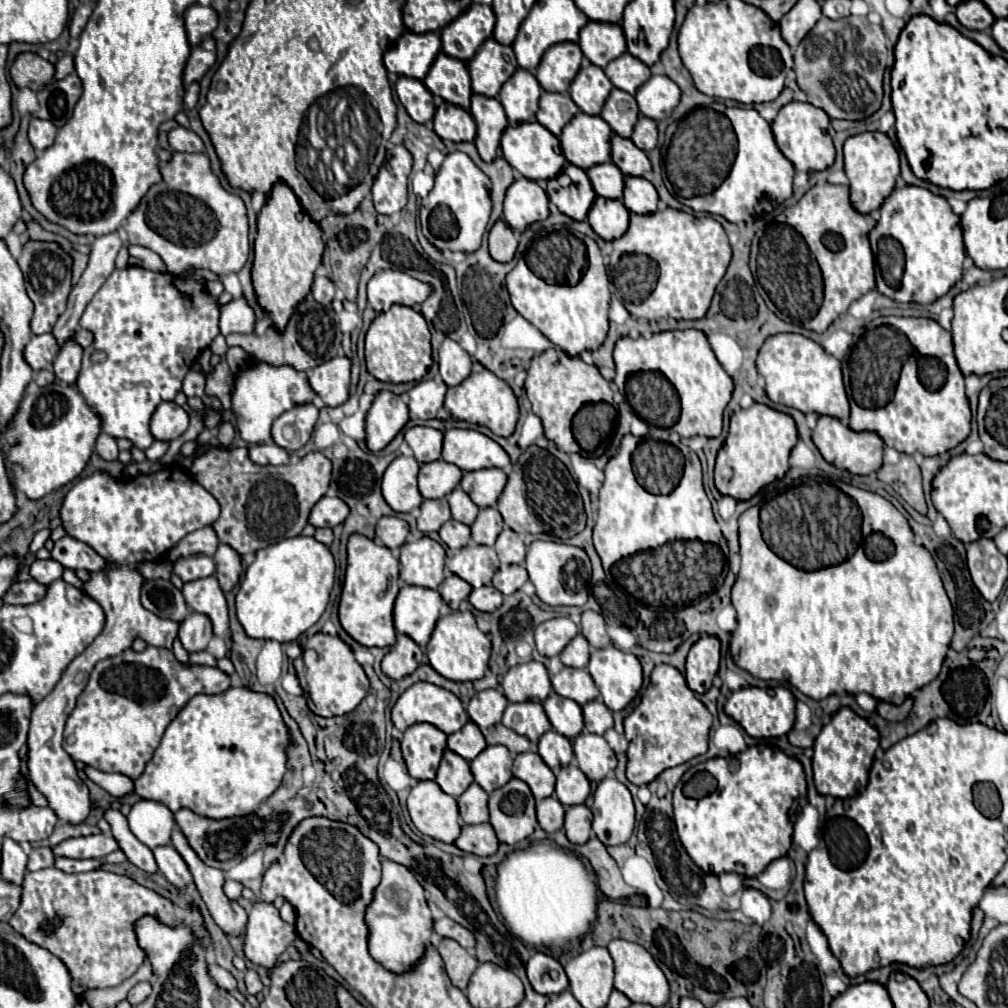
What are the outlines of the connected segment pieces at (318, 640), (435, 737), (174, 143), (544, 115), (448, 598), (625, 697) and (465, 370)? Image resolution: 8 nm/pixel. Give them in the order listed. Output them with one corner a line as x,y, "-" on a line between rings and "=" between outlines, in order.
315,633
309,637
303,655
295,659
295,671
301,687
307,685
309,709
321,717
335,717
353,711
369,691
369,679
363,667
355,661
349,645
333,635
=
431,723
411,725
401,739
403,759
409,775
423,781
435,779
441,755
447,747
447,735
=
177,127
173,131
169,131
169,143
173,147
173,151
185,151
185,153
203,153
205,145
203,141
185,127
=
543,91
539,97
539,109
537,109
537,121
545,125
553,135
561,135
561,129
573,115
579,113
579,107
573,103
569,93
549,93
=
451,573
451,575
441,583
439,593
441,593
443,601
445,601
451,609
457,609
459,603
469,597
471,587
469,587
469,583
465,583
463,579
457,579
457,575
=
615,647
593,649
587,669
611,711
625,709
643,685
641,661
633,653
=
449,337
439,347
439,373
449,387
459,385
471,373
469,353

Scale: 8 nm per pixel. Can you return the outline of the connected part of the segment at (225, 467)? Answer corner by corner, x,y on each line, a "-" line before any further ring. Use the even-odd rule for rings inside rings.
209,447
193,459
189,471
219,501
221,515
213,527
221,543
231,545
239,555
301,535
311,507
327,493
331,481
331,461
319,451
305,455
295,465
273,467
253,463
247,447

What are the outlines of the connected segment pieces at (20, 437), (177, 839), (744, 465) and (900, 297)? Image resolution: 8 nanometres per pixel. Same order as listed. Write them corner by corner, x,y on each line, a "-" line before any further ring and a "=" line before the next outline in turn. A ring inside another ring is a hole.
55,381
47,387
31,383
13,423
3,431
3,439
9,445
7,457
11,461
9,471
15,489
23,491
29,499
39,499
77,479
95,449
99,433
101,417
93,413
77,387
69,387
63,381
=
177,827
173,829
171,839
173,839
173,847
179,851
179,855
189,865
195,885
197,885
211,917
215,919
215,923
221,927
221,931
225,935
231,935
231,937
243,935
243,929
247,923
247,913
237,901
231,901
223,893
223,883
225,883
223,871
201,863
201,859
197,859
197,853
189,847
189,843
185,843
185,835
181,835
181,831
177,831
=
753,403
749,409
741,409
731,415
729,423
729,433
723,443
723,447
717,453
717,463
715,463
715,487
719,489
721,495
731,495
737,501
753,497
761,487
767,483
781,479
787,469
789,469
789,453
797,443
797,427
791,415
775,411
763,403
=
905,185
903,189
893,189
893,193
883,201
881,209
879,209
879,221
873,227
873,231
869,233
869,239
873,239
873,247
877,251
877,241
881,237
893,237
897,239
901,245
897,249
897,245
879,245
879,251
875,255
877,265
881,267
882,275
876,276
876,288
884,296
893,299
898,303
909,303
909,301
917,301
917,303
933,303
939,297
943,297
959,279
961,279
961,271
963,271
963,259
965,259
965,245
963,245
963,235
961,235
961,225
959,225
959,215
953,213
951,205
947,203
945,197
931,193
929,189
923,187
915,187
915,185

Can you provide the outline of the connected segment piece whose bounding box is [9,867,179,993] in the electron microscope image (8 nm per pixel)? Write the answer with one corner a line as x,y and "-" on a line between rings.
49,867
25,875
21,905
9,925
25,939
57,955
71,971
79,993
81,989
115,987
137,971
145,961
145,951
137,943
135,923
143,915
151,915
169,927
179,925
175,905
131,877
103,869
67,875

